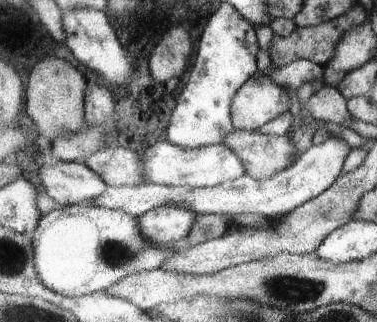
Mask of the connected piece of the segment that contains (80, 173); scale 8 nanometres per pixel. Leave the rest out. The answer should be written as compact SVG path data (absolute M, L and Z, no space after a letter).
M57 160L51 165L43 165L38 175L47 193L63 206L92 203L93 199L101 197L109 186L103 177L95 173L86 162Z

